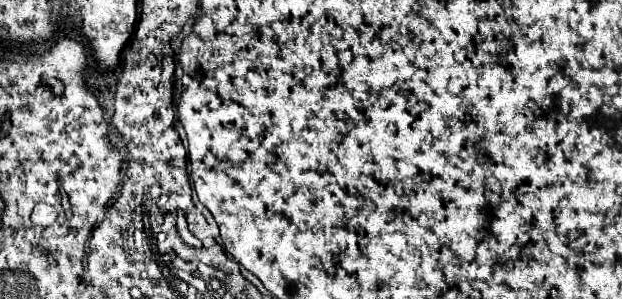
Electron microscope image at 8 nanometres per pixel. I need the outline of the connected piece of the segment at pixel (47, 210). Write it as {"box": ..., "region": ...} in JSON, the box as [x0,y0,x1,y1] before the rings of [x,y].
{"box":[31,203,59,227],"region":[[[37,203],[35,209],[33,209],[33,213],[31,213],[31,221],[35,225],[41,225],[41,227],[53,225],[57,221],[57,217],[59,217],[57,207],[53,207],[49,203]]]}

